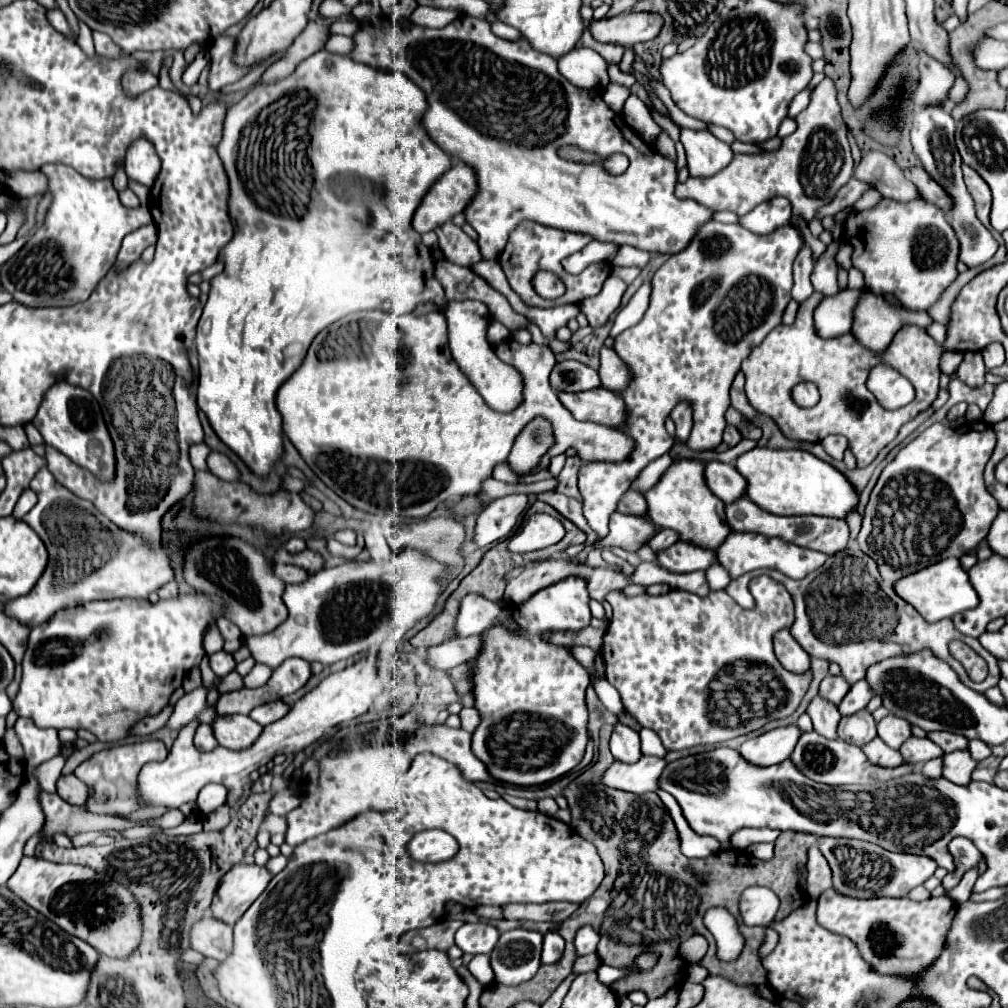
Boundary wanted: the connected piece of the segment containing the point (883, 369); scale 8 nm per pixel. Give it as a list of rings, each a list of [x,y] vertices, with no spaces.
[[[875,366],[869,374],[867,388],[887,410],[897,410],[915,398],[915,388],[891,366]]]

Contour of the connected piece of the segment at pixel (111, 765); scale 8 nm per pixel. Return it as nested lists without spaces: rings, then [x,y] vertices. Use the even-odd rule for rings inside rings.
[[[145,740],[137,744],[123,744],[123,746],[113,746],[109,750],[101,750],[93,754],[89,760],[77,766],[77,778],[83,780],[89,786],[91,798],[103,806],[105,814],[111,816],[129,816],[139,808],[139,790],[137,790],[137,774],[139,768],[151,760],[165,760],[167,758],[167,748],[161,740]]]

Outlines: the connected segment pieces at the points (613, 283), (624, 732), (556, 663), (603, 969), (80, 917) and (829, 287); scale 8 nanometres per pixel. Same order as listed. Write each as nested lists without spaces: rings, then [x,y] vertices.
[[[611,275],[607,278],[607,282],[603,284],[601,294],[587,298],[579,304],[581,312],[589,320],[591,328],[603,326],[609,320],[609,316],[619,308],[625,290],[627,290],[627,284],[621,278]]]
[[[617,722],[611,734],[611,754],[621,762],[637,762],[641,758],[639,734],[633,728]]]
[[[565,578],[545,590],[539,590],[537,594],[533,594],[527,602],[519,604],[519,606],[513,606],[513,614],[515,614],[515,620],[517,624],[521,626],[519,632],[513,632],[511,630],[505,630],[503,626],[495,626],[491,630],[487,630],[483,634],[483,650],[481,654],[471,662],[473,666],[473,694],[475,694],[475,708],[479,710],[481,714],[481,724],[477,726],[477,730],[473,732],[473,754],[487,766],[489,774],[499,780],[499,782],[505,782],[505,784],[515,784],[515,786],[539,786],[539,784],[545,784],[545,782],[551,782],[551,780],[557,780],[559,776],[567,774],[573,766],[577,766],[583,758],[583,752],[585,752],[585,746],[587,746],[587,706],[585,706],[585,688],[589,686],[589,674],[587,670],[567,652],[565,646],[555,646],[551,642],[545,642],[541,640],[541,632],[545,630],[581,630],[585,626],[589,626],[589,620],[591,620],[591,610],[589,610],[589,594],[587,594],[587,582],[583,578]]]
[[[601,964],[599,968],[597,968],[597,976],[599,976],[599,982],[603,982],[603,984],[613,984],[615,980],[619,980],[623,974],[627,974],[627,970],[621,970],[621,968],[611,968],[611,966],[605,966],[605,964]]]
[[[23,856],[19,868],[7,880],[7,888],[65,932],[89,942],[101,954],[125,958],[139,944],[141,918],[139,904],[133,894],[123,884],[117,884],[91,868],[55,864],[37,856]]]
[[[831,242],[827,250],[819,256],[815,262],[813,274],[811,274],[811,284],[815,292],[821,294],[837,294],[837,280],[835,280],[835,250],[839,250],[839,242]]]

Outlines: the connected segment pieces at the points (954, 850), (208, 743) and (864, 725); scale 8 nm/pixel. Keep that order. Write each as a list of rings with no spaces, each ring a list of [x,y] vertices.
[[[957,836],[951,840],[949,852],[957,862],[961,862],[961,866],[965,866],[965,870],[973,868],[981,860],[979,850],[973,846],[973,842],[969,838],[963,838],[963,836]]]
[[[199,724],[197,732],[195,732],[195,746],[201,752],[209,752],[209,750],[213,750],[217,746],[217,740],[215,740],[209,724]]]
[[[867,710],[855,712],[853,716],[841,718],[841,722],[839,722],[839,738],[845,740],[847,744],[865,746],[875,736],[877,736],[875,720],[873,720],[873,716]]]

